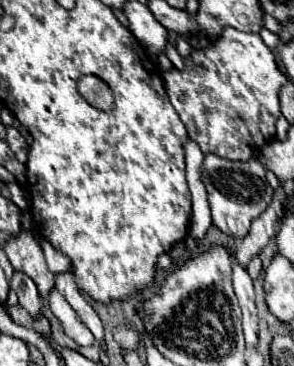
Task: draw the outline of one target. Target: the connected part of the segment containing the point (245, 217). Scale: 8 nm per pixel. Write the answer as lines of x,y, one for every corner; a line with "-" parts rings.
207,154
203,160
203,184
209,196
213,224
237,240
243,240
247,236
251,222
259,214
263,214
273,200
273,188
267,182
267,170
259,162
259,158
251,158
247,162
233,162
223,160
215,154

